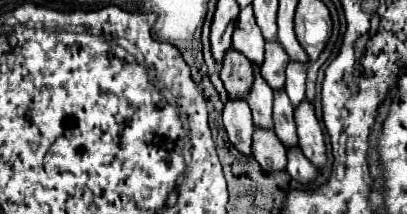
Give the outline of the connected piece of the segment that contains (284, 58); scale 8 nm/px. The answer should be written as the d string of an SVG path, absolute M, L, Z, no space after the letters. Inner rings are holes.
M266 42L266 56L264 56L264 64L262 64L260 72L274 90L284 86L284 80L286 80L284 70L286 70L288 62L290 62L290 58L278 42Z

